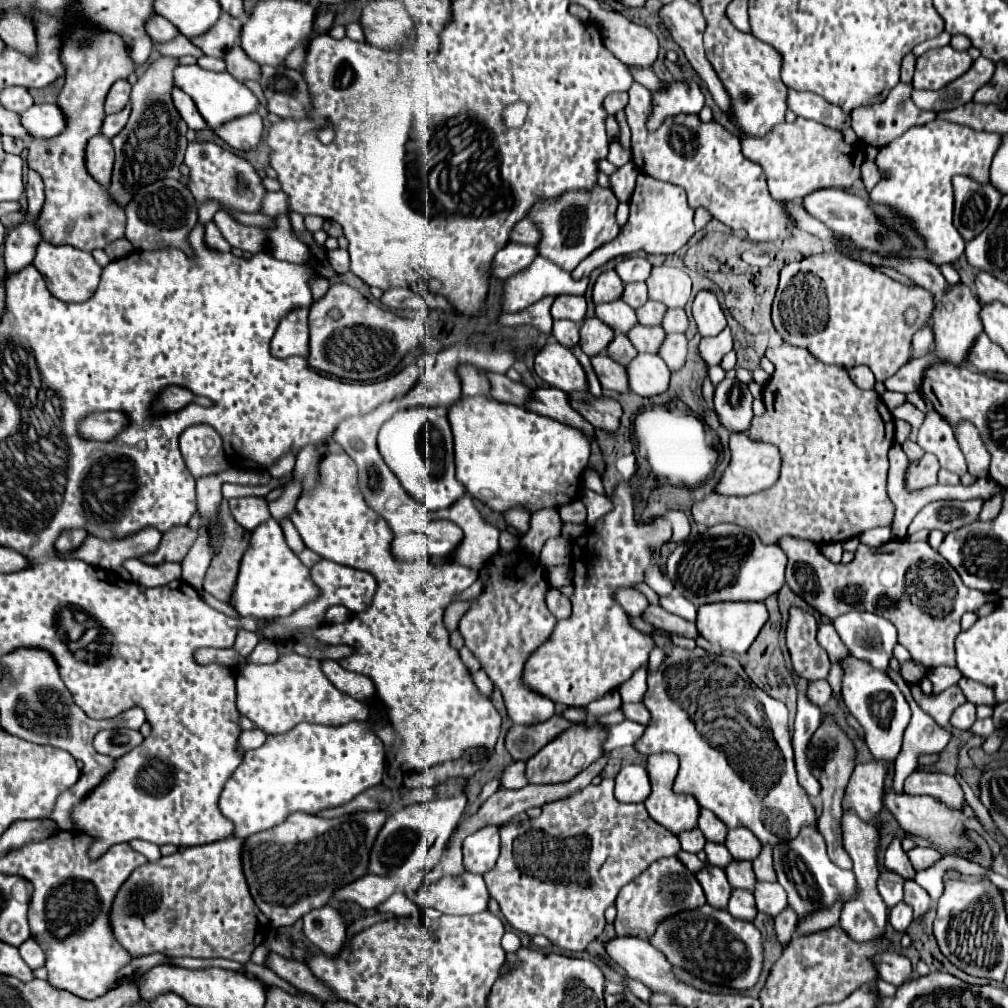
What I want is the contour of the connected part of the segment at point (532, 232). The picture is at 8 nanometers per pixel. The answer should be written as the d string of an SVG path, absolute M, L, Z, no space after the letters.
M522 219L510 231L510 241L524 243L524 245L536 245L538 243L538 229L534 229L534 223L530 223L530 219Z

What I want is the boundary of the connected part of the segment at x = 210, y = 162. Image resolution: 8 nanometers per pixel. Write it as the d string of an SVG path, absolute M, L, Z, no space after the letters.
M190 143L186 151L184 163L190 167L190 185L188 189L192 191L194 199L198 203L206 199L214 199L224 203L230 211L244 211L244 213L258 213L258 205L266 193L262 179L258 177L256 169L230 153L228 149L222 149L216 143Z

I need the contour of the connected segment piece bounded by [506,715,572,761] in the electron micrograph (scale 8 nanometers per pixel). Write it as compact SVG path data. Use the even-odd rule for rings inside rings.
M554 715L544 725L514 725L506 735L506 749L512 753L516 761L528 761L546 745L546 741L552 741L552 737L558 737L562 731L570 727L572 723L560 715Z

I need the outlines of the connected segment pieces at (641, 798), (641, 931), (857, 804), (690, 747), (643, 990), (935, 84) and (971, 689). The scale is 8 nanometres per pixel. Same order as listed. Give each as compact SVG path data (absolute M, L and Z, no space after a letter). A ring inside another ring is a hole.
M642 765L622 767L616 775L616 799L620 803L644 803L650 795L648 773Z
M676 857L658 859L654 865L650 865L640 877L624 885L616 899L616 935L632 935L640 939L648 939L650 933L654 933L654 925L674 913L680 913L682 909L694 909L698 905L704 905L706 897L702 887L698 885L692 871L688 871Z
M888 761L858 763L850 775L844 805L850 805L862 821L870 821L882 811L882 789L888 773Z
M670 643L662 665L656 671L648 669L648 691L642 703L650 711L650 723L646 725L644 735L634 743L634 749L644 755L662 751L678 755L680 769L674 779L676 793L694 795L700 807L714 811L714 815L726 825L750 827L762 845L776 845L794 839L802 825L816 823L814 807L796 779L788 709L782 701L776 701L758 689L736 657L728 653L714 655L702 647L688 649Z
M626 979L626 983L628 983L628 989L630 989L638 999L642 999L644 1003L650 1003L652 991L650 991L644 983L638 983L638 981L632 981L632 979Z
M950 45L942 49L932 49L916 61L916 71L912 79L914 89L942 89L950 81L964 75L972 65L966 51L956 51Z
M966 677L960 679L958 687L962 689L964 697L974 703L974 705L990 705L990 707L996 707L996 699L994 699L994 691L984 685L984 683L978 683L978 681L970 681Z

